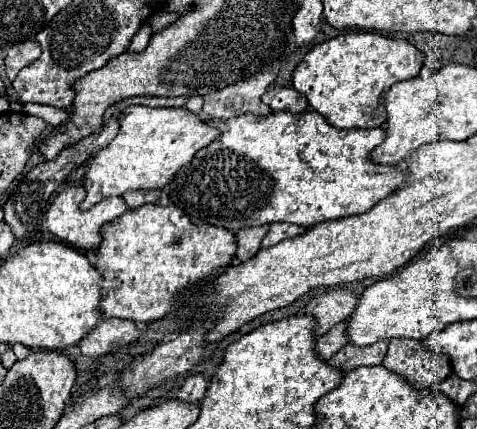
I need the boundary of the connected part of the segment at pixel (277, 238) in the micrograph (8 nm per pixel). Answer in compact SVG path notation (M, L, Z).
M271 223L271 229L267 233L267 237L263 239L261 247L273 247L277 243L281 243L283 239L293 239L295 235L303 235L307 229L303 227L295 227L293 223Z

